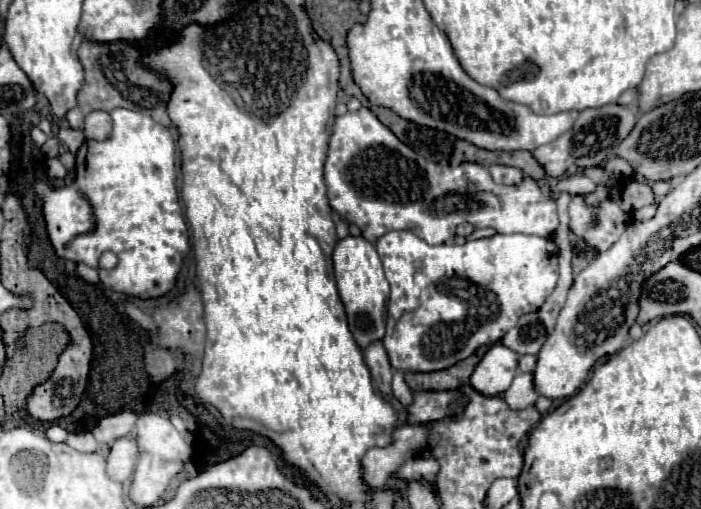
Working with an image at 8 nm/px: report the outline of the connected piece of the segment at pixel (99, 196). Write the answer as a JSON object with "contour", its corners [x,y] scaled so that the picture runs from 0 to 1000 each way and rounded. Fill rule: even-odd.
{"contour":[[[161,214],[161,257],[150,277],[124,273],[110,297],[110,367],[127,391],[136,418],[136,450],[98,473],[87,501],[107,517],[121,517],[141,532],[144,556],[158,572],[175,576],[181,583],[224,587],[238,580],[252,552],[261,521],[261,505],[270,493],[270,454],[255,403],[255,383],[250,367],[250,273],[241,253],[187,214]],[[150,493],[167,501],[164,528],[141,528],[141,505]]]}

